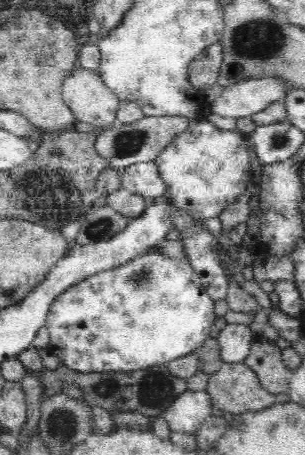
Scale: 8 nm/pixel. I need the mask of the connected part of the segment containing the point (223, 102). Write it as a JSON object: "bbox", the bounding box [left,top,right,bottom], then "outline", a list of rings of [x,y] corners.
{"bbox":[211,76,289,117],"outline":[[[278,76],[250,78],[224,88],[211,104],[211,113],[222,117],[252,117],[274,101],[281,101],[289,93]]]}

